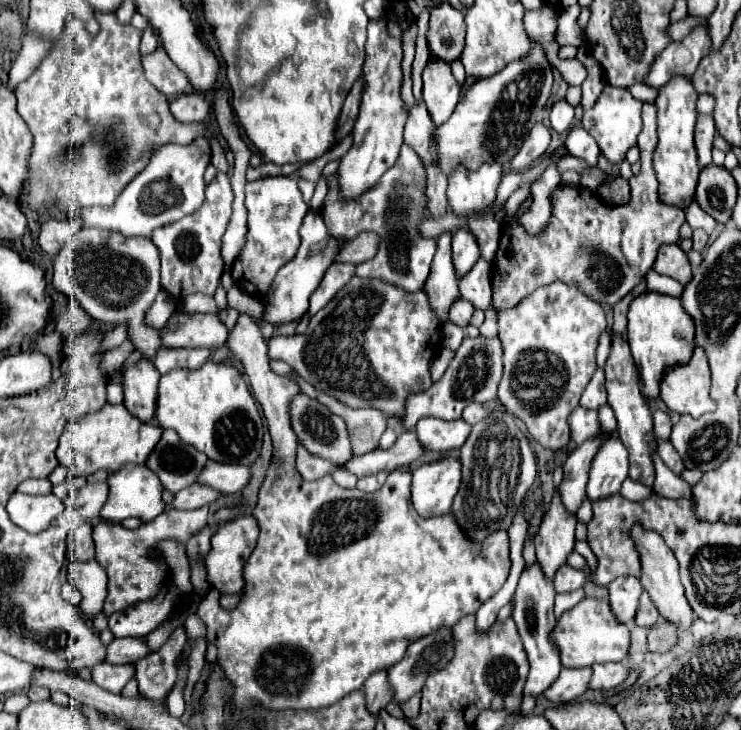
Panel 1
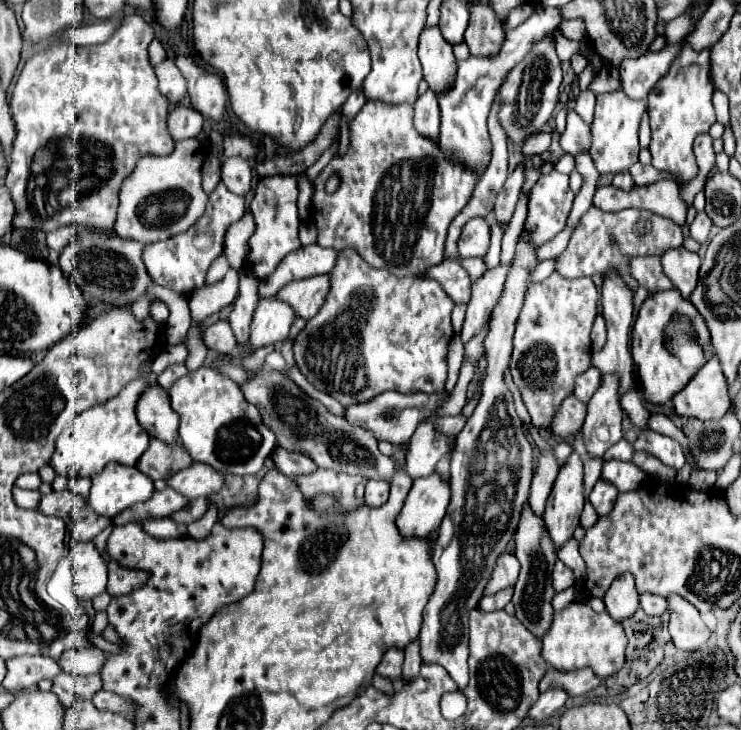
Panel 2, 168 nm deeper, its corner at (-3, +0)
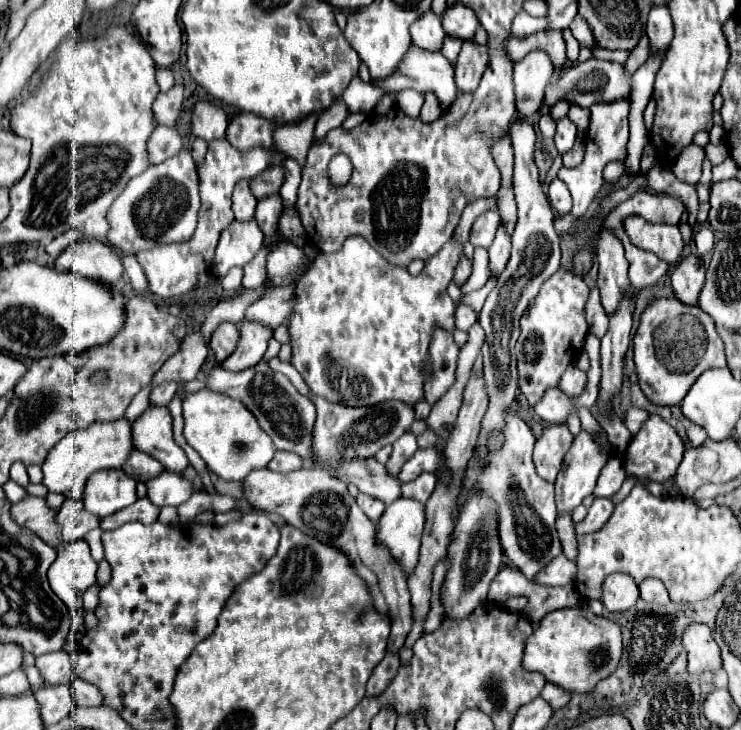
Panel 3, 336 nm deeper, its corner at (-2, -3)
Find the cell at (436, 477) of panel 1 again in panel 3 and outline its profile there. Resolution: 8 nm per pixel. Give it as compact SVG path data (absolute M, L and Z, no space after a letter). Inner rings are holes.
M400 497L394 503L390 503L386 507L384 515L380 517L380 521L376 523L380 527L380 541L390 547L390 553L396 559L402 561L406 573L416 565L424 523L426 523L426 507L424 507L424 503L420 503L416 499L406 499L406 497Z

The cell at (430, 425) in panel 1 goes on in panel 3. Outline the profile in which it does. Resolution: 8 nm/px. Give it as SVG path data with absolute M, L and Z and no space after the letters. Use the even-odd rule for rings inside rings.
M428 447L428 449L418 449L414 453L412 459L406 461L406 465L402 467L402 471L398 473L398 479L402 483L408 483L408 481L414 481L420 473L436 473L438 467L440 467L440 451L436 447Z

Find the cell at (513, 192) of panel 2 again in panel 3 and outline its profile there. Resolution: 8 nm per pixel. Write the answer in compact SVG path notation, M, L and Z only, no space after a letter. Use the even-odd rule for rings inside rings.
M500 223L498 231L496 231L496 237L494 237L494 243L490 245L488 253L490 253L490 269L496 275L502 273L502 269L508 263L508 255L510 255L510 235L508 235L504 223Z

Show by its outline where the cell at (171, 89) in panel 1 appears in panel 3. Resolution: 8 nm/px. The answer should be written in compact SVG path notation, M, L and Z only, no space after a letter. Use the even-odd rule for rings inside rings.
M174 85L166 93L158 93L154 99L154 115L160 125L176 125L184 101L184 85Z

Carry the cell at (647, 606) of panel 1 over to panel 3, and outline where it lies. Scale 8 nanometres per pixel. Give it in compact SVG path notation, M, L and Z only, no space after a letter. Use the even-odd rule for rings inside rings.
M644 579L644 583L638 585L640 587L640 599L644 599L650 605L668 605L668 591L664 585L658 583L658 579Z

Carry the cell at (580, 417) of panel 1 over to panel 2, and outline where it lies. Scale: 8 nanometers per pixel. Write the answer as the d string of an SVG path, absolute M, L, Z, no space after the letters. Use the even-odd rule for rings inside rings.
M567 396L561 402L561 408L557 410L557 416L553 416L551 430L561 438L571 438L583 426L585 414L587 414L587 404L581 404L581 400L577 400L575 396Z

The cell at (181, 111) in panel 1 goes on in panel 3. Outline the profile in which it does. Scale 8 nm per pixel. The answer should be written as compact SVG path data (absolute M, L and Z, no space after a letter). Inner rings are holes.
M158 125L156 133L152 133L152 139L148 141L150 151L150 163L158 165L166 161L172 155L178 155L178 151L184 147L184 139L176 127Z

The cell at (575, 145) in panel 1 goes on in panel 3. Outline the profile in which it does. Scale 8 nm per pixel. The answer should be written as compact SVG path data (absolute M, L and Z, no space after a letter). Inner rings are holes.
M566 115L566 117L558 119L558 129L556 129L556 135L554 135L554 143L556 143L556 149L560 153L568 153L574 147L574 141L576 141L576 125Z

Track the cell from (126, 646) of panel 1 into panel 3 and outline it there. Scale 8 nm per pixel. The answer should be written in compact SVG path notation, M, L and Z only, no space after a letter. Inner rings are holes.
M56 651L56 653L48 653L48 655L40 655L36 665L38 665L46 685L72 683L76 677L68 651Z

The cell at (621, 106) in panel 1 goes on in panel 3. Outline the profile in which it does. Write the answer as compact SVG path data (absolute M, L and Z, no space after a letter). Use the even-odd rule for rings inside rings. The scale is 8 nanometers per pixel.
M618 99L616 103L594 103L590 107L592 117L590 117L590 131L588 131L588 139L586 139L586 157L584 161L574 167L562 167L558 171L558 177L568 185L572 199L574 199L574 207L570 213L559 216L555 220L555 230L558 236L564 236L570 229L573 222L582 217L586 213L586 209L590 207L590 203L596 199L596 195L600 193L602 185L604 185L604 177L602 171L608 163L612 161L626 161L628 157L628 113L630 113L630 103L626 99Z

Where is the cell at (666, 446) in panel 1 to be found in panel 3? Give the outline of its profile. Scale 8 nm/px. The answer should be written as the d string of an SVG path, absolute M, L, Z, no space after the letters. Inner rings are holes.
M650 415L650 419L640 427L640 431L634 435L630 447L626 449L626 461L624 469L628 475L634 475L640 479L652 479L658 483L664 483L668 477L672 477L680 465L684 453L684 443L678 437L678 433L658 415Z

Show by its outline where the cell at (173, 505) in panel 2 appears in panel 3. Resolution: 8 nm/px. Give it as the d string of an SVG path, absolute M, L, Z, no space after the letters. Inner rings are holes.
M142 497L132 507L124 507L124 511L118 511L116 515L108 515L108 519L102 519L100 527L104 531L110 531L128 521L140 521L148 525L148 523L154 523L158 515L160 515L160 507L156 507L148 497Z

